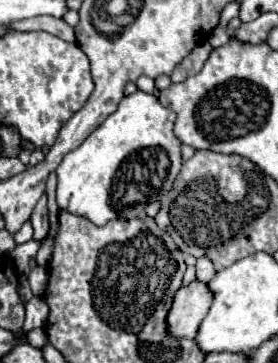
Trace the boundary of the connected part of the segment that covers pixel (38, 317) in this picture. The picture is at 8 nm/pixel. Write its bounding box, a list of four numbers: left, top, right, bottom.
[23,296,49,332]

